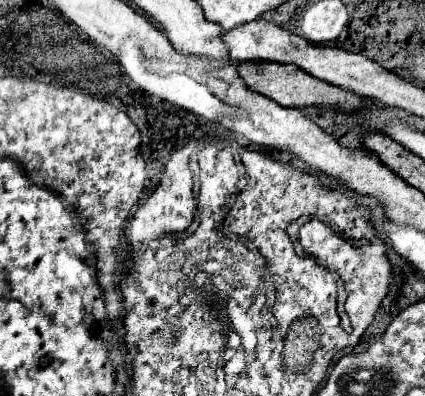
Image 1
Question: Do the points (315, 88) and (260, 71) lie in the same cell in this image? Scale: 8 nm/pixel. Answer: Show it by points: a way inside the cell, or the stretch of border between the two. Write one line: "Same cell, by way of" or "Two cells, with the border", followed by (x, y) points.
Same cell, by way of (287, 82)

